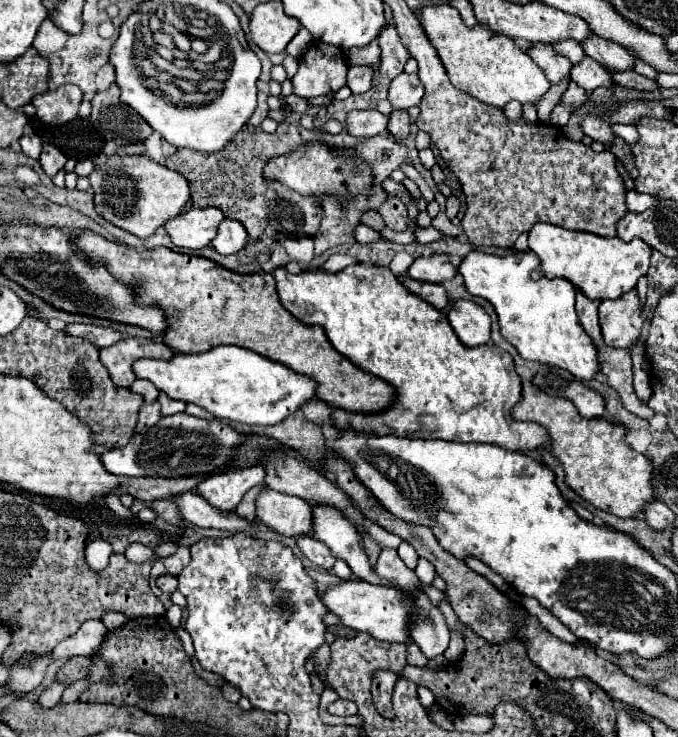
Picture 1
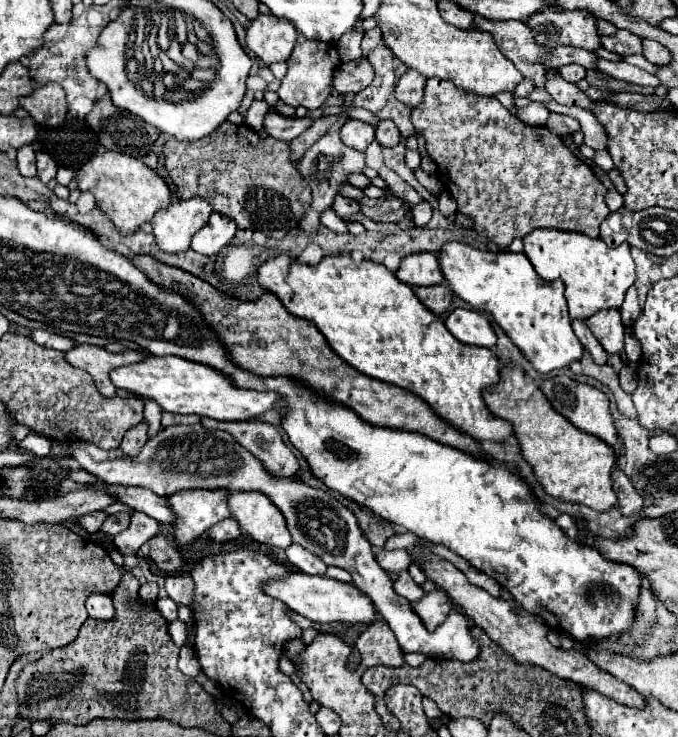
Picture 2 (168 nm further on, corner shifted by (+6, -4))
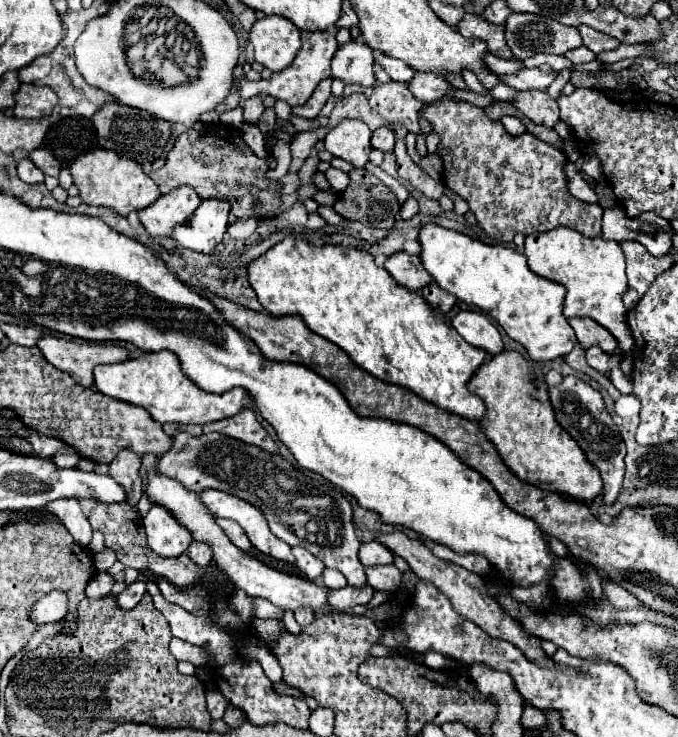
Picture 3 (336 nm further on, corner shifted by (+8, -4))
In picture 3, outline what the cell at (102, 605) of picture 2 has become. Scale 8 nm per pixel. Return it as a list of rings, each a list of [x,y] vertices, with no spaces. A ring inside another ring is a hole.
[[[98,572],[94,578],[92,578],[92,584],[88,584],[86,588],[86,596],[88,598],[104,598],[110,594],[114,586],[114,578],[108,574],[108,572]]]

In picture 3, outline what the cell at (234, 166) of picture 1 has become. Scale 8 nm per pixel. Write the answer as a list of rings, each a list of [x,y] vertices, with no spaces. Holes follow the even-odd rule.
[[[196,124],[194,128],[180,134],[174,148],[168,154],[166,164],[160,170],[152,170],[150,178],[158,184],[160,192],[166,194],[178,186],[192,186],[200,198],[220,198],[230,202],[232,212],[236,218],[258,218],[268,220],[276,216],[276,208],[280,206],[280,184],[266,180],[268,164],[264,158],[254,156],[254,152],[244,144],[242,134],[234,126],[224,124]]]

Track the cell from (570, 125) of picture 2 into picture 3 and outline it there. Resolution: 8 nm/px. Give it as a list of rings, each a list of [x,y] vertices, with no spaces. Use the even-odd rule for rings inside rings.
[[[526,90],[520,92],[510,100],[526,118],[530,118],[534,124],[542,124],[548,128],[554,128],[558,118],[558,104],[554,98],[548,96],[546,90]]]

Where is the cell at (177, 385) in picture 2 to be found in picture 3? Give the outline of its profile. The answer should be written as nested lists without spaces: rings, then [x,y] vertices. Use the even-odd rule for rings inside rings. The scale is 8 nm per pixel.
[[[156,352],[156,354],[140,354],[138,358],[130,358],[120,364],[104,364],[94,368],[94,386],[98,392],[116,398],[120,402],[128,402],[134,406],[142,406],[152,420],[166,424],[208,424],[216,422],[228,416],[238,414],[242,408],[250,406],[250,396],[242,388],[232,388],[224,394],[210,394],[200,390],[196,384],[192,384],[182,372],[178,358],[168,352]]]

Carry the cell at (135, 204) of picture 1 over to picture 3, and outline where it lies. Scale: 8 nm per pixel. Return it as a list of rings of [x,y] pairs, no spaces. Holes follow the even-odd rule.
[[[96,148],[80,156],[70,166],[70,174],[74,178],[74,184],[80,190],[80,198],[84,204],[106,206],[122,216],[128,216],[132,210],[142,210],[150,206],[160,196],[156,182],[152,182],[150,176],[144,174],[140,164],[124,156],[118,156],[116,152],[108,152],[106,148]]]

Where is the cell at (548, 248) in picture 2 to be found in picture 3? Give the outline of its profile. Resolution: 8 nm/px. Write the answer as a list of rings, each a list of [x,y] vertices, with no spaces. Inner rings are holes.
[[[556,228],[550,232],[530,234],[526,236],[524,256],[528,258],[528,266],[534,274],[544,276],[548,280],[560,282],[566,286],[562,314],[566,318],[586,316],[606,330],[618,340],[622,352],[634,348],[632,332],[626,324],[626,308],[622,304],[622,294],[628,288],[626,282],[626,266],[624,266],[624,252],[618,242],[606,242],[598,238],[584,238],[576,230],[570,228]]]

